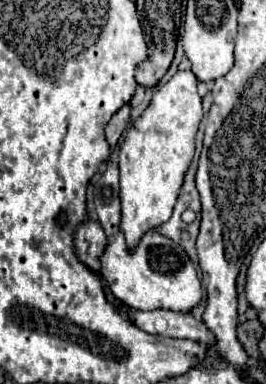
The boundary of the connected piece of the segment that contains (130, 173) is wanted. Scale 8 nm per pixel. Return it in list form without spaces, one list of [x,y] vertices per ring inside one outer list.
[[[178,70],[152,96],[148,108],[138,116],[120,146],[120,200],[122,224],[128,246],[136,246],[142,234],[162,226],[178,200],[184,174],[194,156],[198,124],[204,116],[196,90],[196,76],[190,70]]]

